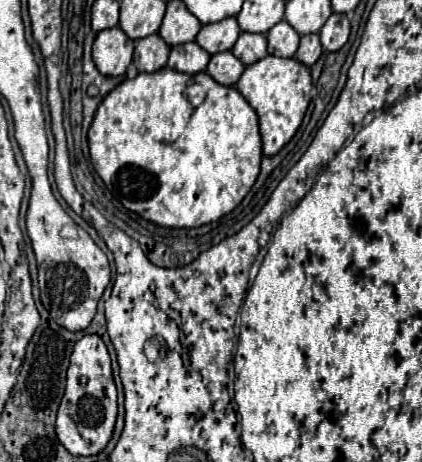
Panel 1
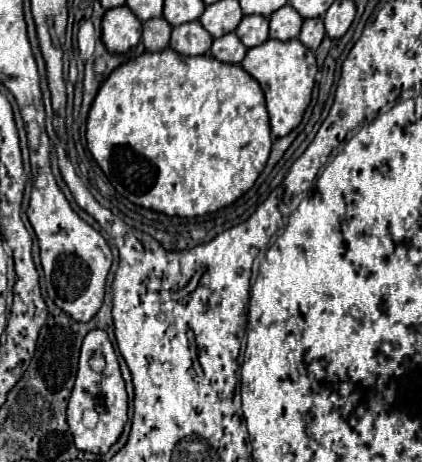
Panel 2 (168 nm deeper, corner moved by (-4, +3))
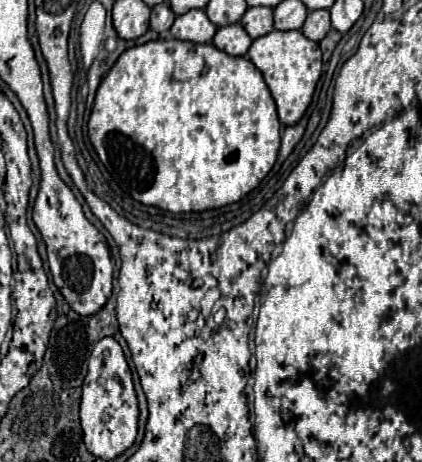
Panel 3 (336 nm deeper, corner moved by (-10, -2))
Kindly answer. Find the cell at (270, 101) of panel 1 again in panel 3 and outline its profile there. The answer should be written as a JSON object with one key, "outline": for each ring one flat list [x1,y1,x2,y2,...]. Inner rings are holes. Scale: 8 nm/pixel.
{"outline":[[273,30,267,36,261,36,257,40,253,40,247,58,255,64,255,68,263,74,265,84,271,90,271,96,277,104,277,112,279,112,279,120,283,126,295,126,307,106,311,104,315,86,321,78,321,50,317,42,311,42,309,38,305,38,301,32,297,30,289,30,289,32,279,32]]}

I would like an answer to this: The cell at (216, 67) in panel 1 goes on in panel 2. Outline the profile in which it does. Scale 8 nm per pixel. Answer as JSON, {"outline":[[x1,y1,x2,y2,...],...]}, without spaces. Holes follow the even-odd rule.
{"outline":[[227,33,213,39,211,55,223,63,241,63,245,53,247,53,247,47,241,43,241,39,235,33]]}

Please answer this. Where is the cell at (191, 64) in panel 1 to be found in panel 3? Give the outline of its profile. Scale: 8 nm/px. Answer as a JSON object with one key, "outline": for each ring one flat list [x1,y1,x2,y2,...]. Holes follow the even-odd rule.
{"outline":[[189,10,187,14,175,18,169,32,177,40,187,40,193,44,209,44,217,28,209,22,203,10]]}

